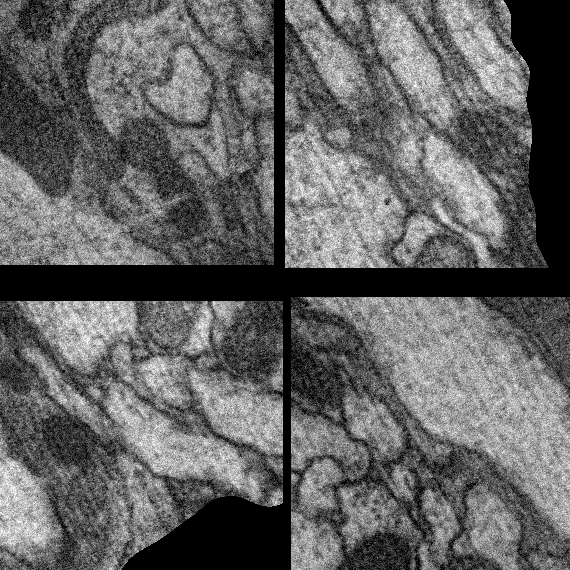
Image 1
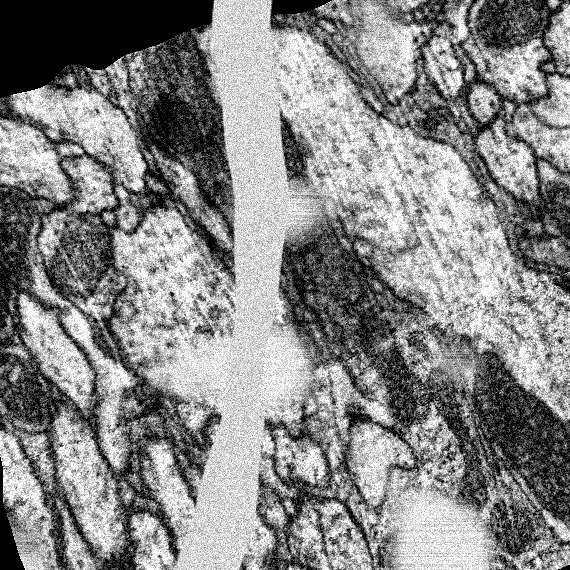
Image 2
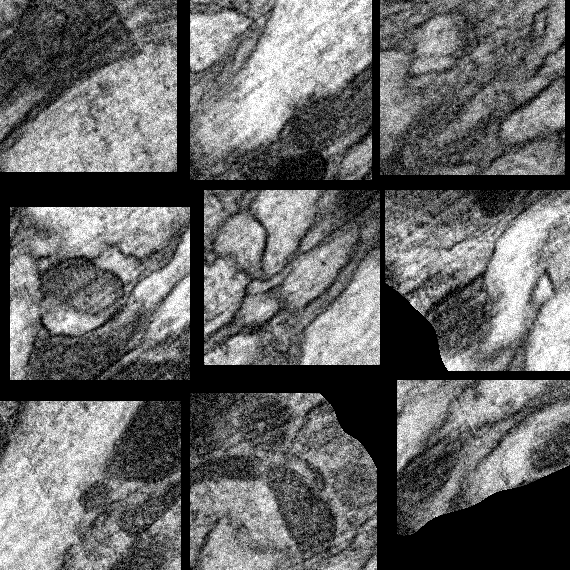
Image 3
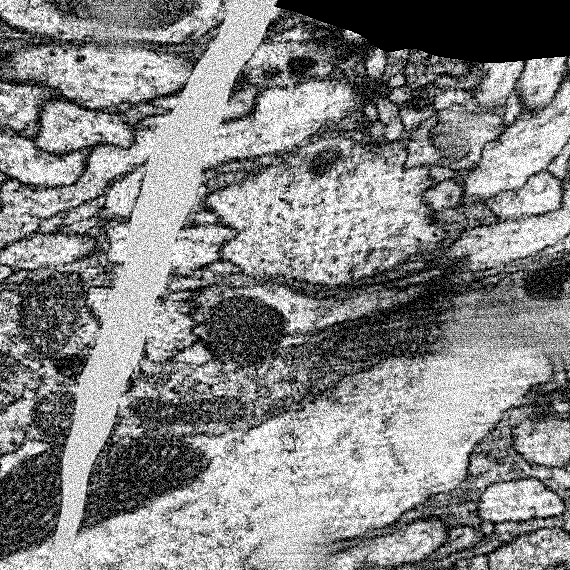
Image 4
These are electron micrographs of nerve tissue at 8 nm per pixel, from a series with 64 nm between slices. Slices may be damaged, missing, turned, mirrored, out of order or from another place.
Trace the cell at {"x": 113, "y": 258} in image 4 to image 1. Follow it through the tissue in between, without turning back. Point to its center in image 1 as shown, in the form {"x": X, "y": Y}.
{"x": 259, "y": 92}

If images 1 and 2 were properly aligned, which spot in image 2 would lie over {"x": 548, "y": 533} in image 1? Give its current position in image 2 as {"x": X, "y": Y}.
{"x": 334, "y": 39}

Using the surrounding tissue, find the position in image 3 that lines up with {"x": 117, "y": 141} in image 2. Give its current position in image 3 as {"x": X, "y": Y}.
{"x": 528, "y": 241}

